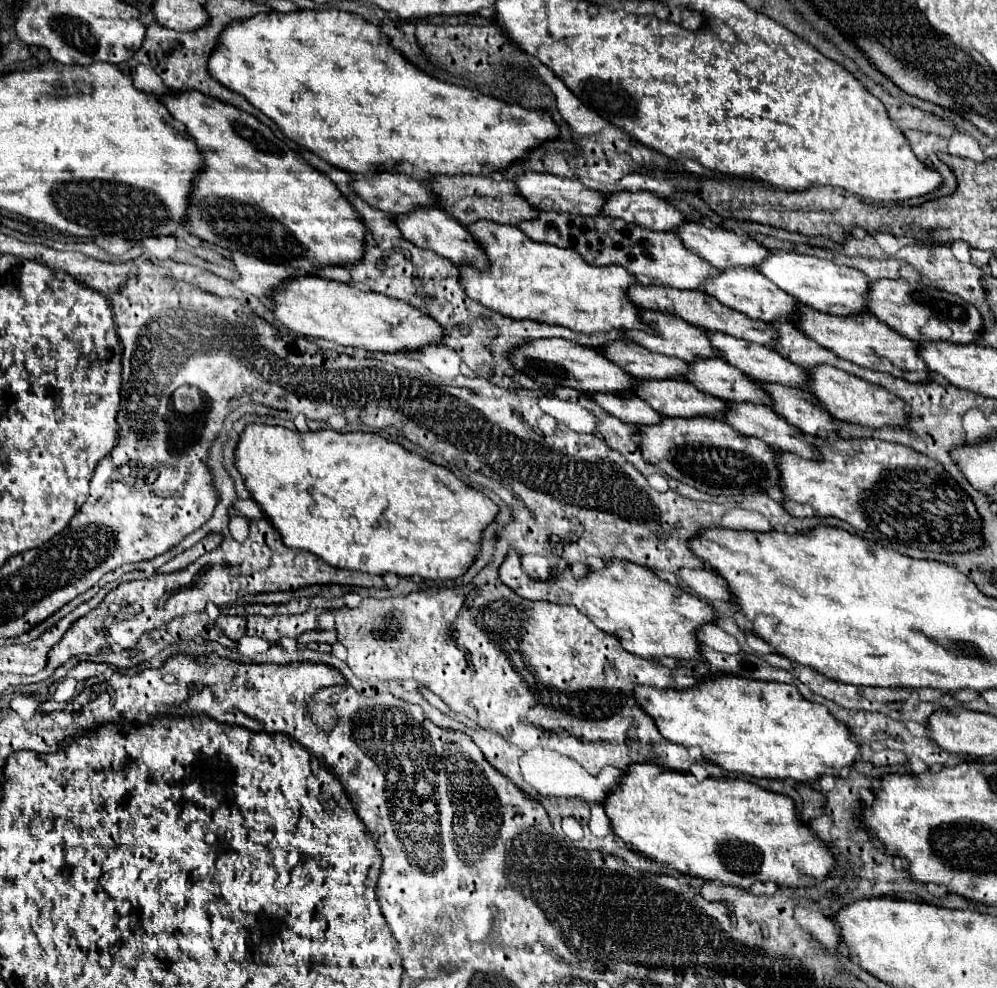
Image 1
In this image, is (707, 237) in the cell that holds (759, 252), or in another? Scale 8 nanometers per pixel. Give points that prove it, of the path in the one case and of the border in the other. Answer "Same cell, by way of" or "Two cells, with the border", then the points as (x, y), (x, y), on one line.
Same cell, by way of (732, 250)

